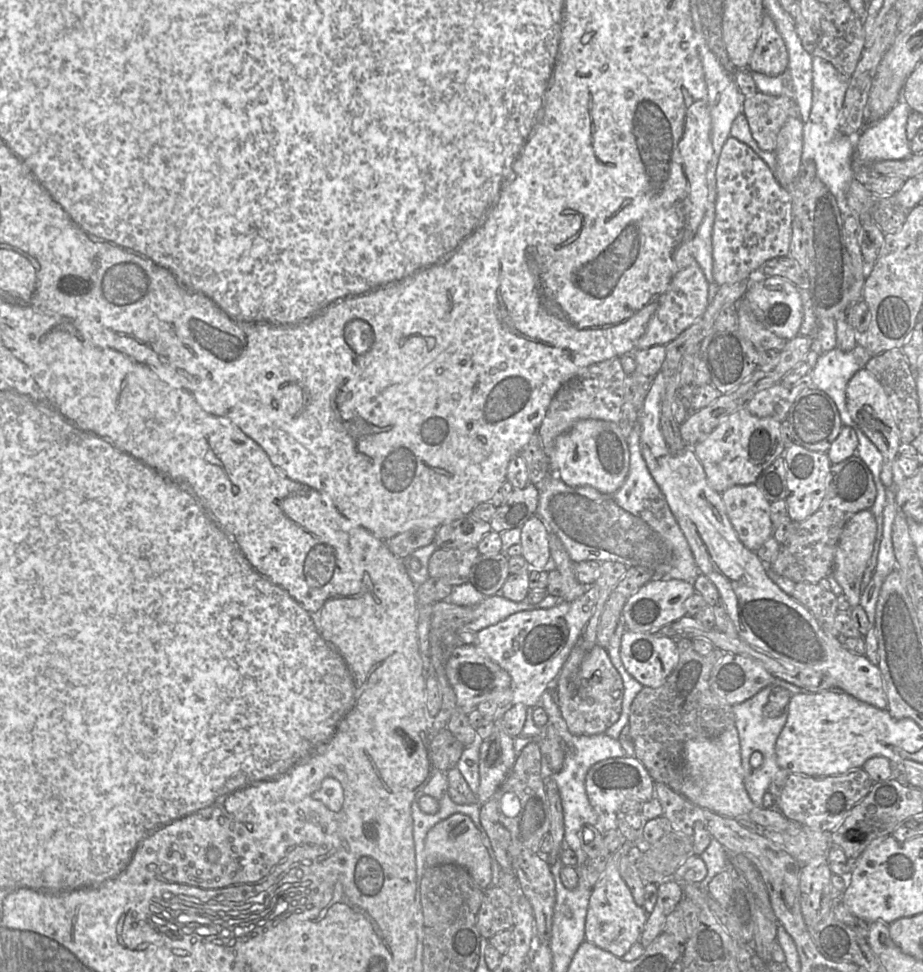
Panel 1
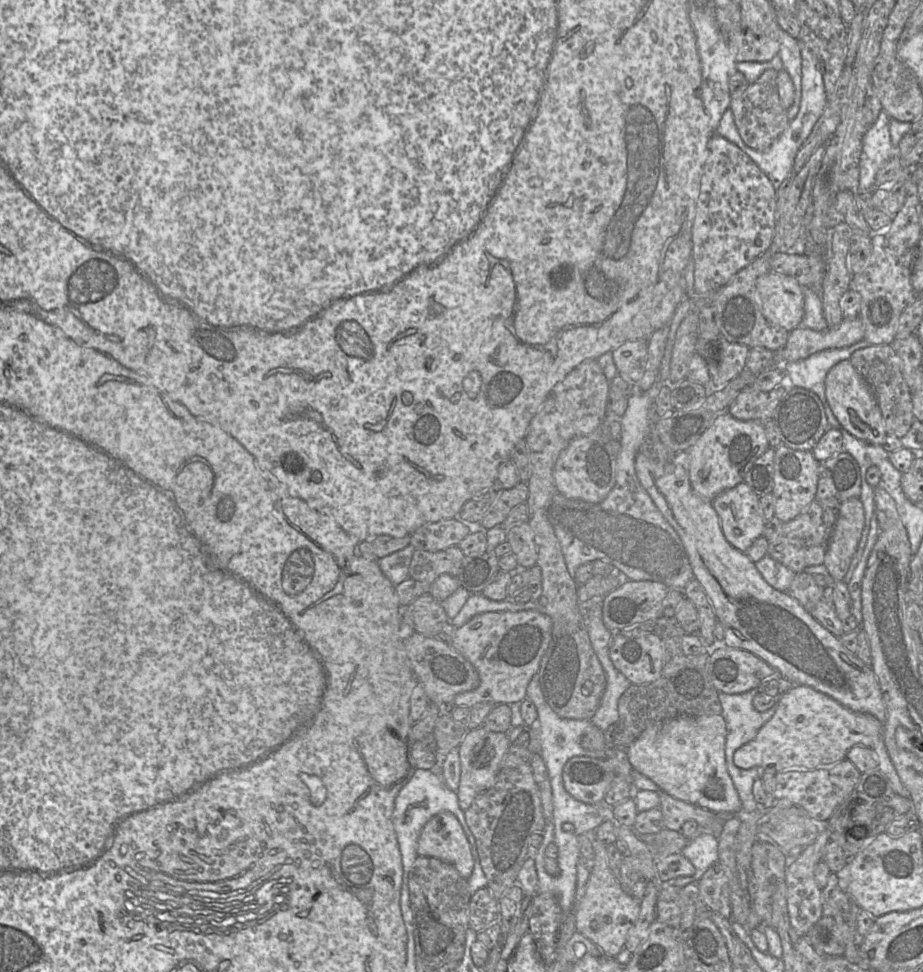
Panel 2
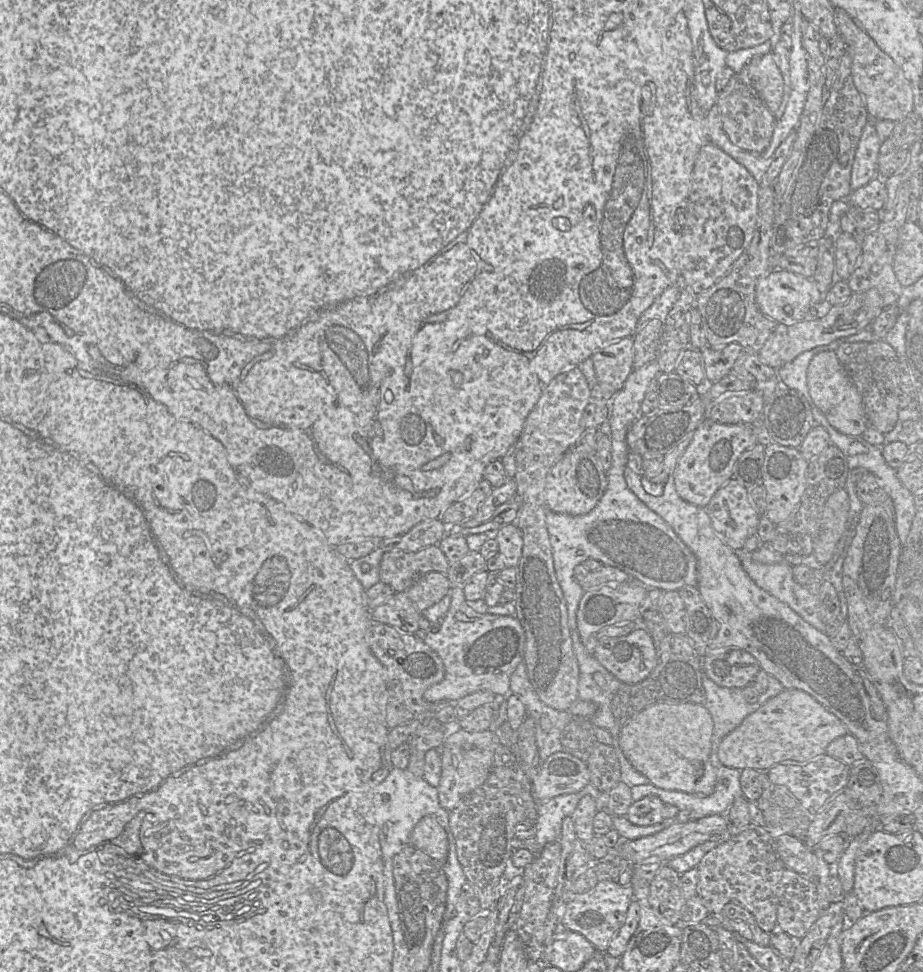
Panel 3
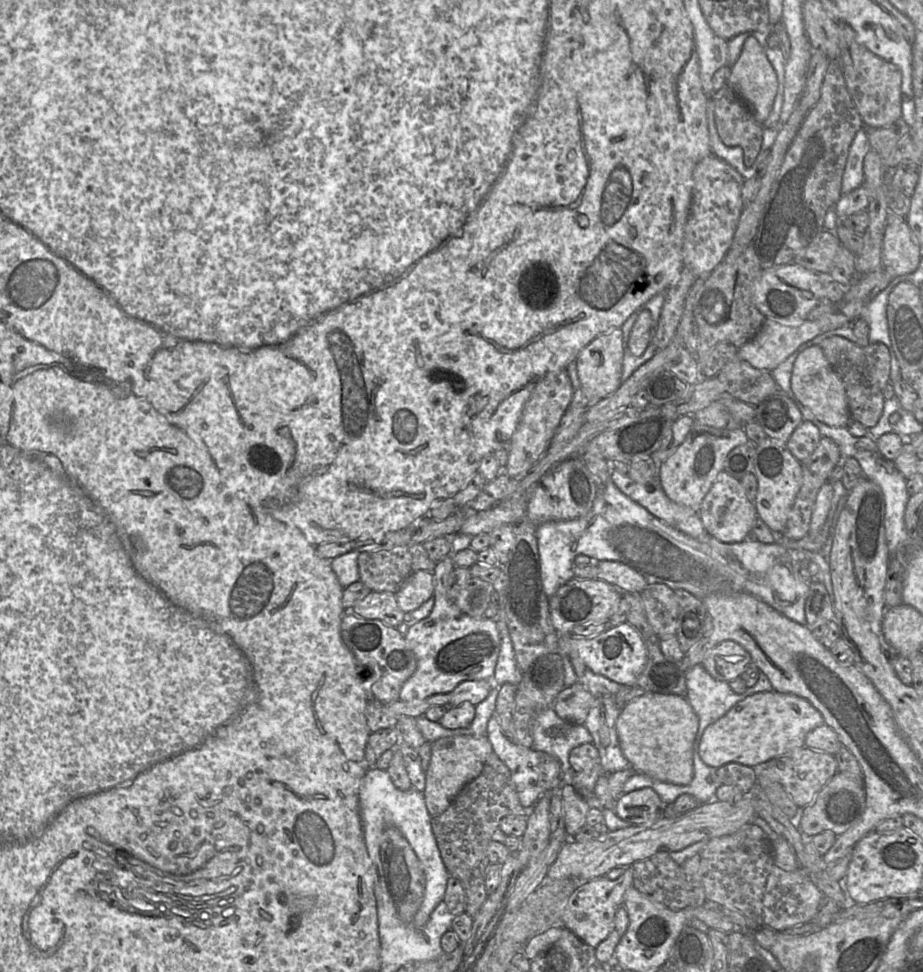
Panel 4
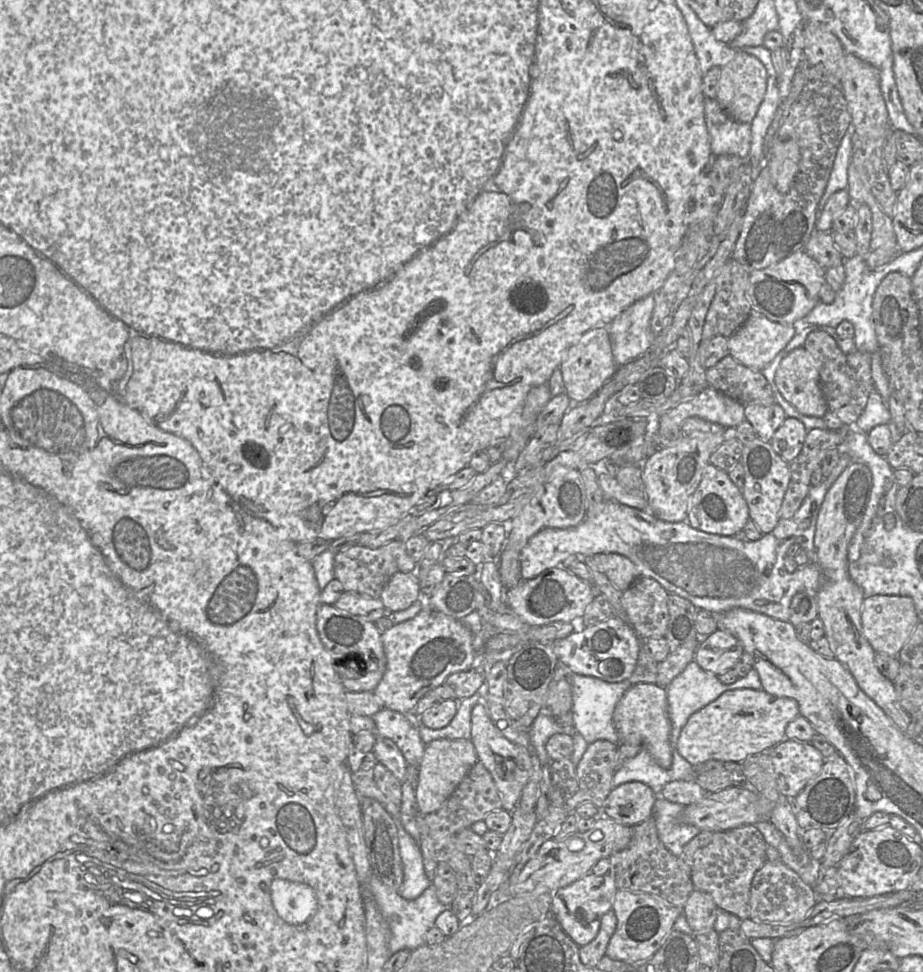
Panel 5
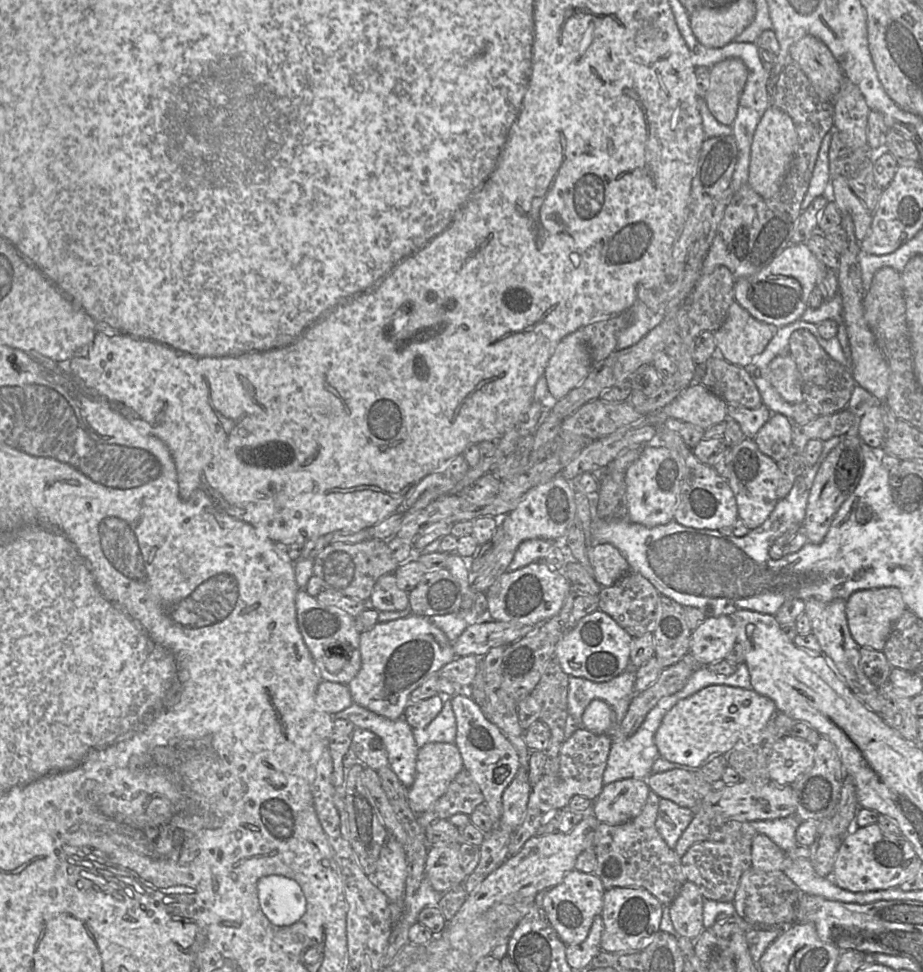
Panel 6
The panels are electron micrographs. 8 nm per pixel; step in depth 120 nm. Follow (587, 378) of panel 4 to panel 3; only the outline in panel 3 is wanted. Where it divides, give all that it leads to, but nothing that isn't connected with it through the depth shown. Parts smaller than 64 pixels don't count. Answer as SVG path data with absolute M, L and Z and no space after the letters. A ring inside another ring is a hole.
M625 337L596 350L590 359L597 381L610 385L615 392L622 389L633 370L633 337Z

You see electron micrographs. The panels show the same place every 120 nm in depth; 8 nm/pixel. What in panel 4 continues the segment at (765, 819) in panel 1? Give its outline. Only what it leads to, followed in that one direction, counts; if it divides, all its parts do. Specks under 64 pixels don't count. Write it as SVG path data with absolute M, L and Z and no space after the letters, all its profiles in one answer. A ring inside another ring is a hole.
M649 693L620 710L616 731L624 756L635 772L677 785L688 785L694 776L693 753L699 719L689 702L681 696Z

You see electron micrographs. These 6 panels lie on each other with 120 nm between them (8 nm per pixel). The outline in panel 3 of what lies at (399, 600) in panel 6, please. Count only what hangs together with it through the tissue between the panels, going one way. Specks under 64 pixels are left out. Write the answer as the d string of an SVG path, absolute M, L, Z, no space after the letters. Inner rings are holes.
M432 571L417 580L406 593L414 606L423 612L449 594L450 588L446 574Z

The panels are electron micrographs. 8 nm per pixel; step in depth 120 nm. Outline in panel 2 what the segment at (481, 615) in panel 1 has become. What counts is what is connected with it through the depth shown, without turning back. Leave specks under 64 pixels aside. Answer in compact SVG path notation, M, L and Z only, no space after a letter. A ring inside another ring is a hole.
M471 594L459 613L448 622L455 628L466 624L473 617L486 612L519 612L536 609L536 601L531 599L525 604L515 604L508 601L494 601L482 594Z

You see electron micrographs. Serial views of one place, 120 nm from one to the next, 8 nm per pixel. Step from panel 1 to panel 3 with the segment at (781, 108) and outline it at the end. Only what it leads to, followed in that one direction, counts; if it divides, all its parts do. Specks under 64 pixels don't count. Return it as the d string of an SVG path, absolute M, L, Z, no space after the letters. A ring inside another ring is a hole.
M746 69L734 74L725 88L718 92L716 106L723 130L733 145L752 154L762 153L769 147L777 120L757 93Z

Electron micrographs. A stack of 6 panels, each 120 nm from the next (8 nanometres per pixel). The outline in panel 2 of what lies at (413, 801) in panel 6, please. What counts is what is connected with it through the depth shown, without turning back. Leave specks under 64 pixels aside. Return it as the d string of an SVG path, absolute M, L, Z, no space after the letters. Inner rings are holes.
M483 727L469 730L457 748L461 763L461 774L456 794L462 810L468 809L478 795L495 784L500 765L510 744L505 733L488 731Z

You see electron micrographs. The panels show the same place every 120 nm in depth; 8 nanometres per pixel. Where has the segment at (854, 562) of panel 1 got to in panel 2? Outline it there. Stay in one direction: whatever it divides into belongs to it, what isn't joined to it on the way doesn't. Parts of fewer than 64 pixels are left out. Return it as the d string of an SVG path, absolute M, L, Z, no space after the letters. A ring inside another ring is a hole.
M851 498L842 503L823 562L830 576L836 581L833 590L832 605L841 620L845 620L851 614L851 595L847 584L856 568L856 565L854 565L854 556L864 528L865 512L860 499Z

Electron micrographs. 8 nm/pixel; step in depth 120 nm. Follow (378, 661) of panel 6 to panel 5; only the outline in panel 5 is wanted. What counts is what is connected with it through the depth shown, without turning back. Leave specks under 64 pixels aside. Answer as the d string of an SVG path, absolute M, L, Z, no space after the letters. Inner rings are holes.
M430 608L422 609L414 618L382 632L386 656L385 673L373 691L384 708L408 713L414 711L419 699L456 672L473 668L478 658L478 642L461 620Z

